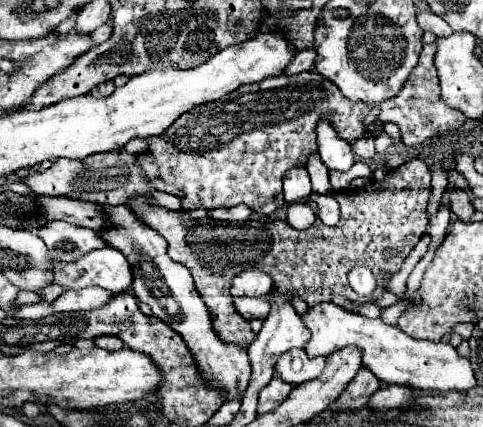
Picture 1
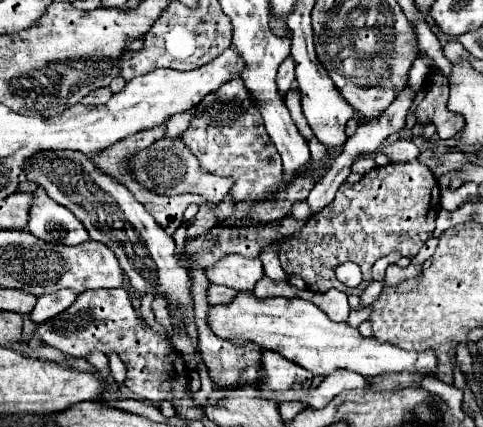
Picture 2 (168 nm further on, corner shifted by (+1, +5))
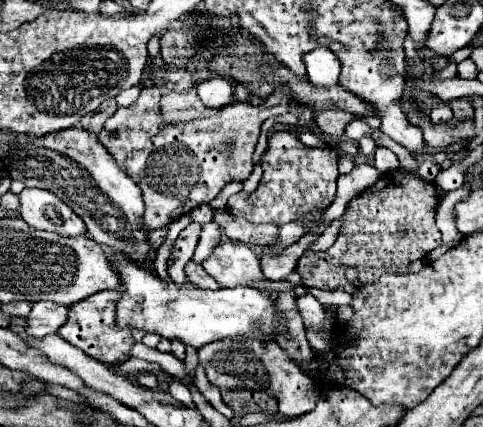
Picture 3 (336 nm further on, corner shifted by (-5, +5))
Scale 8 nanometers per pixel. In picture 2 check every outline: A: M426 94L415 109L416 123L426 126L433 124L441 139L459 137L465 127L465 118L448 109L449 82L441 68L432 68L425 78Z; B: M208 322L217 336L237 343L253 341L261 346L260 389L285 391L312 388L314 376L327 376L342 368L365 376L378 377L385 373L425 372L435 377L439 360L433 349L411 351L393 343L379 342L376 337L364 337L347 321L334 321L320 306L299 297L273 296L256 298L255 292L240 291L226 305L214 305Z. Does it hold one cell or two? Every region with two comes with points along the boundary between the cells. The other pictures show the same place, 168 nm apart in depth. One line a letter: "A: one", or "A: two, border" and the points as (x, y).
A: one
B: two, border (263, 351), (277, 351), (306, 368), (313, 376)

